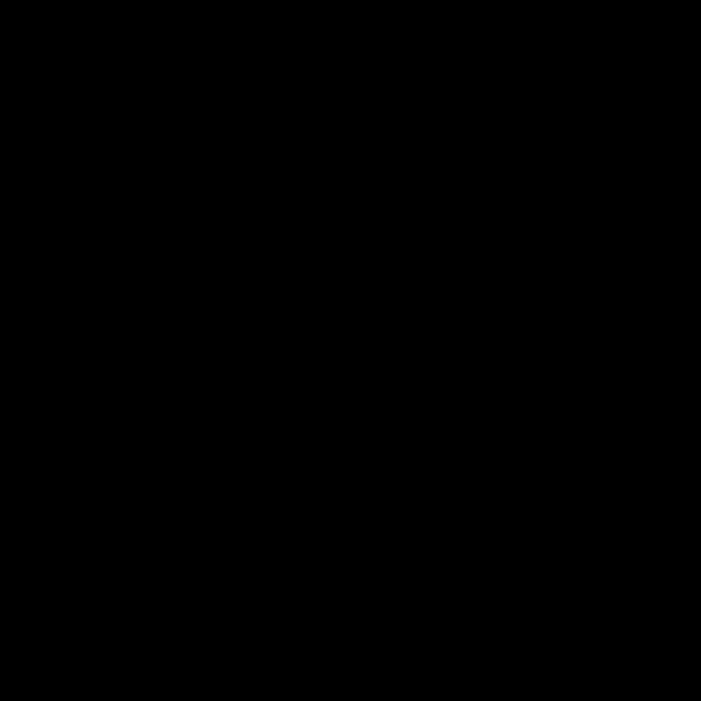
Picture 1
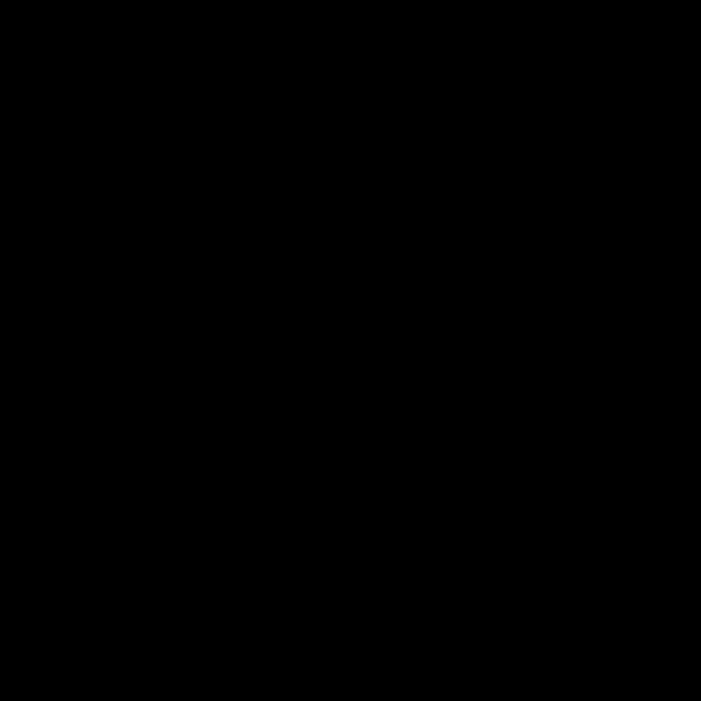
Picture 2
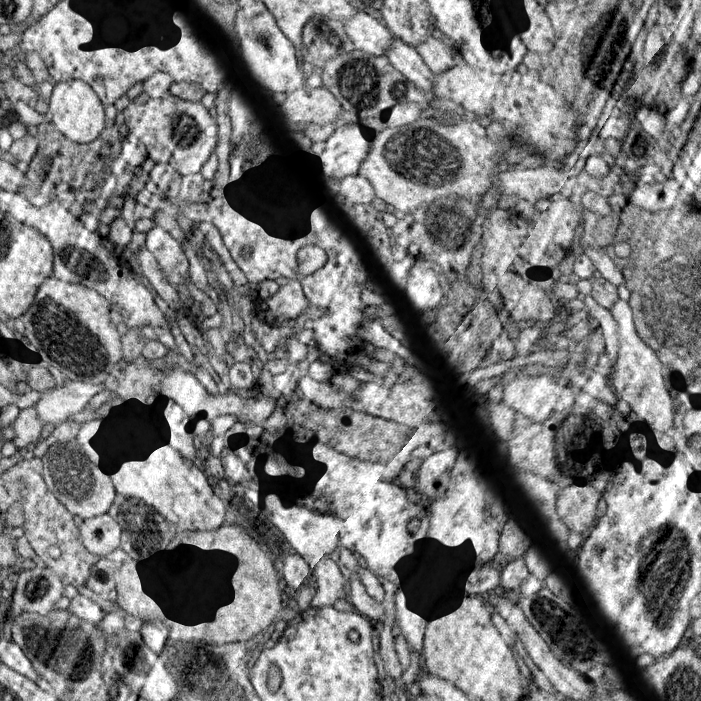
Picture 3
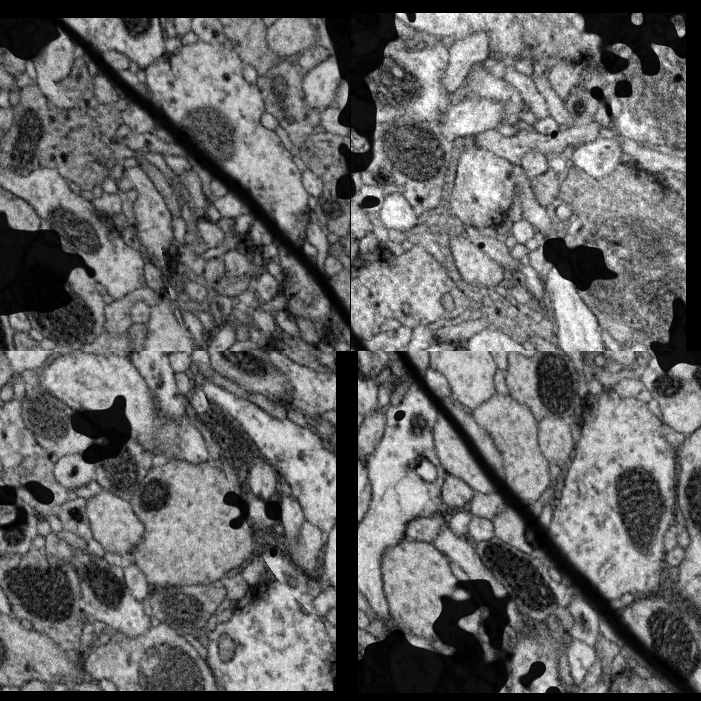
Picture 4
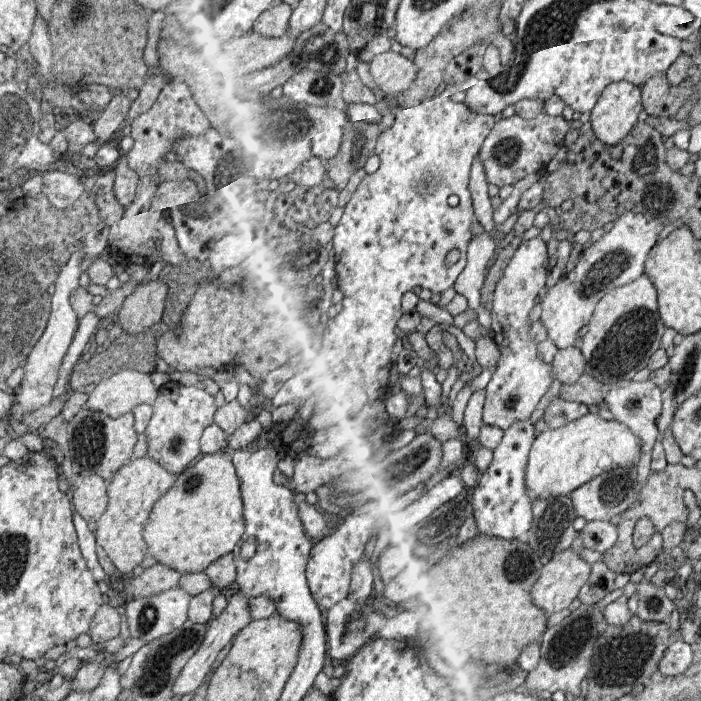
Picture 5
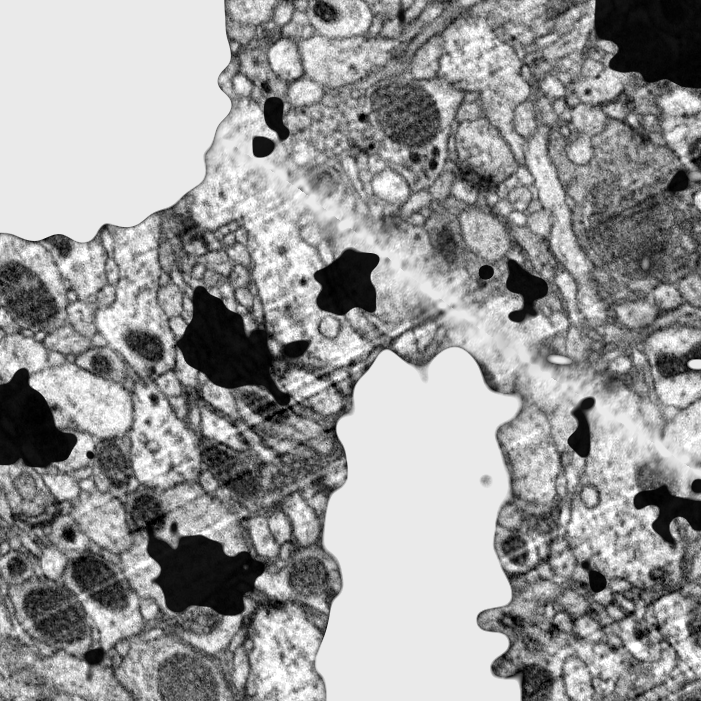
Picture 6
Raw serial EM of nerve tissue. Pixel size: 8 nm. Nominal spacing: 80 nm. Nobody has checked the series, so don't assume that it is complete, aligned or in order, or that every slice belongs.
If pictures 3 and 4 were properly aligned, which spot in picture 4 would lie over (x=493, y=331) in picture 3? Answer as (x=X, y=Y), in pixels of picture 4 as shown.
(x=451, y=287)

